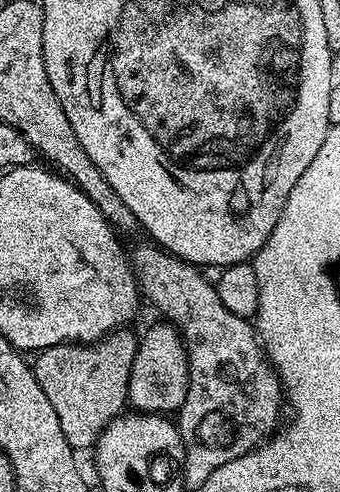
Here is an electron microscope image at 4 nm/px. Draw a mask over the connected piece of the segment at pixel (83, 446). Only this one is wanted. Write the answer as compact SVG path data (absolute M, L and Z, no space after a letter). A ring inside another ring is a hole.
M127 328L113 330L90 344L62 342L38 351L36 358L39 359L34 359L37 384L41 384L41 392L49 396L49 404L53 404L57 420L61 420L61 432L65 432L65 440L69 440L76 452L90 451L107 423L128 405L129 376L139 347L139 338L129 331Z

